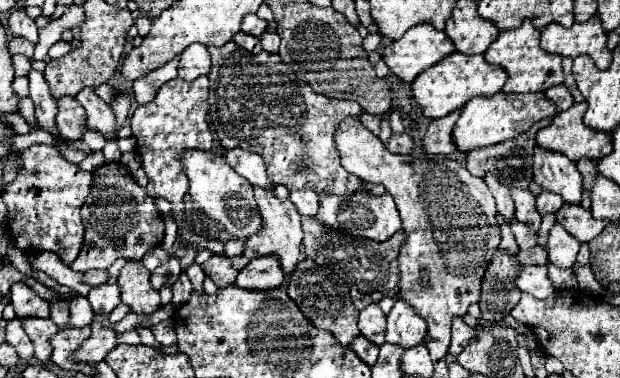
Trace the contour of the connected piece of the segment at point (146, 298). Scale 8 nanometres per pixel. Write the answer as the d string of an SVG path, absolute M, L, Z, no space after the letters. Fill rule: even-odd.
M126 262L120 270L118 286L122 302L130 306L134 314L152 314L160 308L160 294L150 284L150 272L142 262Z

